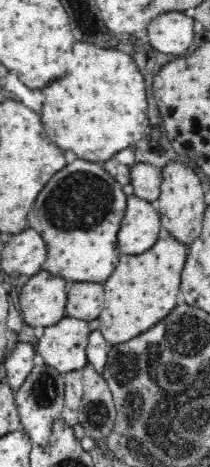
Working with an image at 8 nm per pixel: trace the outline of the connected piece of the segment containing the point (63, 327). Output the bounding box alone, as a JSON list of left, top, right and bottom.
[36,316,89,372]

